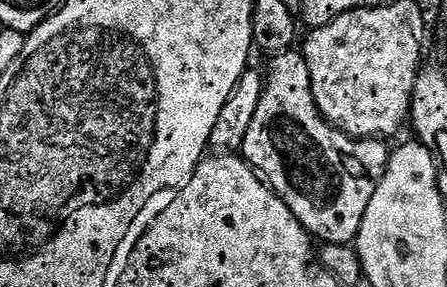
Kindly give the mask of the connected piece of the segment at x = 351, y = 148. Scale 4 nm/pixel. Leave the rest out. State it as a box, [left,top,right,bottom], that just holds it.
[241,50,392,245]

